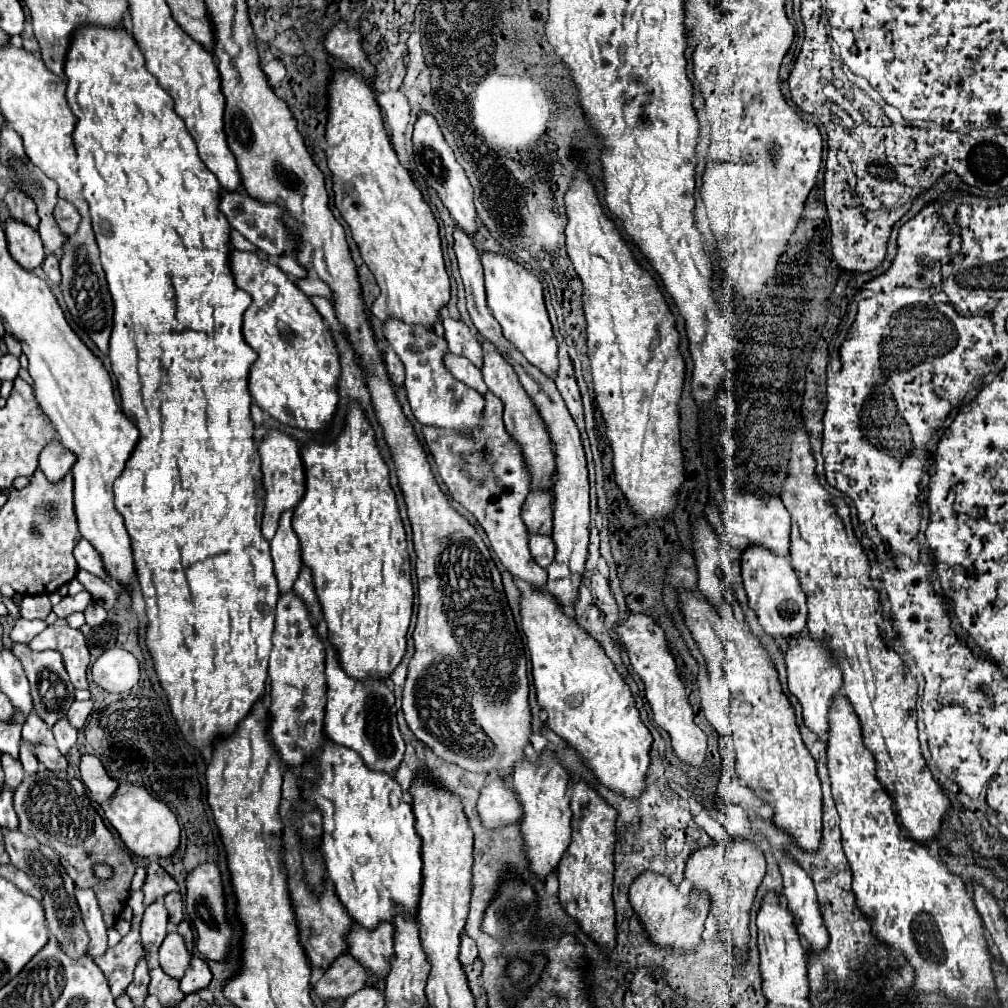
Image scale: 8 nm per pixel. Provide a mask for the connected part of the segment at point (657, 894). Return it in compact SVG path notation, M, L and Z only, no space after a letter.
M644 870L634 878L630 888L630 902L640 916L648 936L662 948L674 948L676 952L686 952L698 946L700 936L704 932L704 920L708 914L708 898L704 892L686 890L682 886L674 886L664 874Z

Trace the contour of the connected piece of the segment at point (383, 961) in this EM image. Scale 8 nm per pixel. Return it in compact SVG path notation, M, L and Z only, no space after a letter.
M380 922L376 928L368 930L360 924L352 924L346 934L348 952L362 962L370 972L386 976L390 972L394 926L390 922Z

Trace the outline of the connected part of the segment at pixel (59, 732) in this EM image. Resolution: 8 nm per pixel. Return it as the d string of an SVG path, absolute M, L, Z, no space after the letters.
M62 718L54 724L52 732L54 732L54 738L56 738L58 750L62 750L62 754L68 754L78 740L78 730L74 730L70 726L70 722L66 722L66 718Z

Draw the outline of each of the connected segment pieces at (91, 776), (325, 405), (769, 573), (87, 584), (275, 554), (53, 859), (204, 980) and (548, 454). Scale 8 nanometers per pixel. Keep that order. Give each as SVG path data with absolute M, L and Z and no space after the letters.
M84 754L80 760L80 772L82 772L82 782L88 786L92 798L98 804L102 804L114 796L118 782L108 776L108 772L104 770L102 762L96 756Z
M232 250L230 268L234 282L252 296L242 324L244 340L258 354L248 374L252 400L280 424L310 432L328 428L338 404L336 382L340 364L334 338L324 318L310 298L268 256Z
M750 544L742 552L740 566L742 566L744 590L748 594L748 604L758 614L762 628L774 636L784 634L786 640L790 636L802 632L806 628L808 610L806 610L806 602L804 602L804 592L800 588L800 582L798 582L798 576L794 572L792 564L790 564L790 558L778 556L772 550L768 550L766 546Z
M79 569L76 578L84 585L85 589L93 596L93 601L109 611L117 607L118 595L116 589L102 579Z
M284 510L280 516L280 526L276 536L270 542L274 574L278 578L278 592L286 594L292 590L294 578L302 566L302 550L300 542L292 530L292 512Z
M2 828L2 836L4 836L4 846L6 852L10 854L10 860L14 866L18 866L20 870L24 870L30 880L34 884L38 884L40 892L42 892L42 904L46 910L46 920L48 920L48 928L50 934L56 936L60 948L74 960L82 958L88 954L88 932L86 926L82 922L82 914L80 908L74 900L74 882L72 878L66 874L64 866L60 864L58 854L50 848L50 846L42 846L34 836L26 836L20 830L10 830L10 828Z
M194 956L190 966L186 968L184 978L180 980L180 990L184 994L192 994L192 992L198 992L202 988L208 988L210 980L212 980L212 972L210 972L206 960Z
M484 344L482 374L484 374L484 382L486 382L488 390L504 400L504 424L506 424L506 430L522 446L524 458L528 462L530 474L532 474L532 486L538 486L538 482L542 482L542 474L550 474L550 470L554 470L554 452L552 452L552 444L550 444L546 424L542 422L542 416L536 410L534 402L530 400L530 396L522 388L514 368L504 360L504 356L492 344Z

